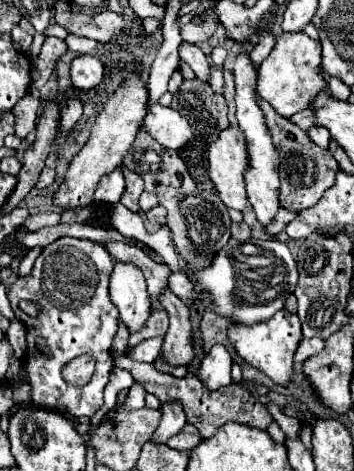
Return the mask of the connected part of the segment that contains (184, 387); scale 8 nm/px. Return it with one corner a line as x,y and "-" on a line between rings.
126,355
114,359
114,365
120,367
120,369
126,369
136,383
140,383
146,393
154,393
162,403
164,401
174,401
178,399
184,407
184,413
186,413
186,421
190,425
194,425
198,431
200,431
200,437
206,439
210,437
220,425
224,425
226,421
236,421
236,423
244,423
244,425
250,425
250,427
258,427
258,429
266,429
270,423
272,423
272,415
268,413
268,409
258,403
250,391
240,385
240,383
230,383
228,387
224,389
218,389
218,391
208,391
202,387
200,379
192,373
188,373
186,377
182,379
176,379
172,375
166,375
166,373
158,373
154,369
152,363
136,363
132,359
128,359

